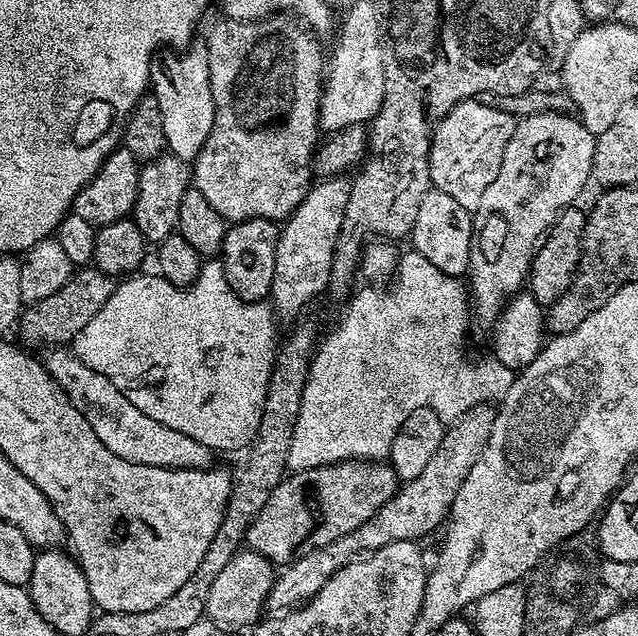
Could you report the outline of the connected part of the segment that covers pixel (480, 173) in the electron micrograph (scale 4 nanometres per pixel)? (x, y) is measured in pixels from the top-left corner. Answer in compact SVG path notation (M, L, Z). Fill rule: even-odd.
M470 100L452 106L432 127L429 140L429 180L432 189L447 192L458 204L471 212L479 208L483 192L491 180L499 176L499 164L503 164L503 152L515 132L518 119L505 110L484 106L484 101Z

